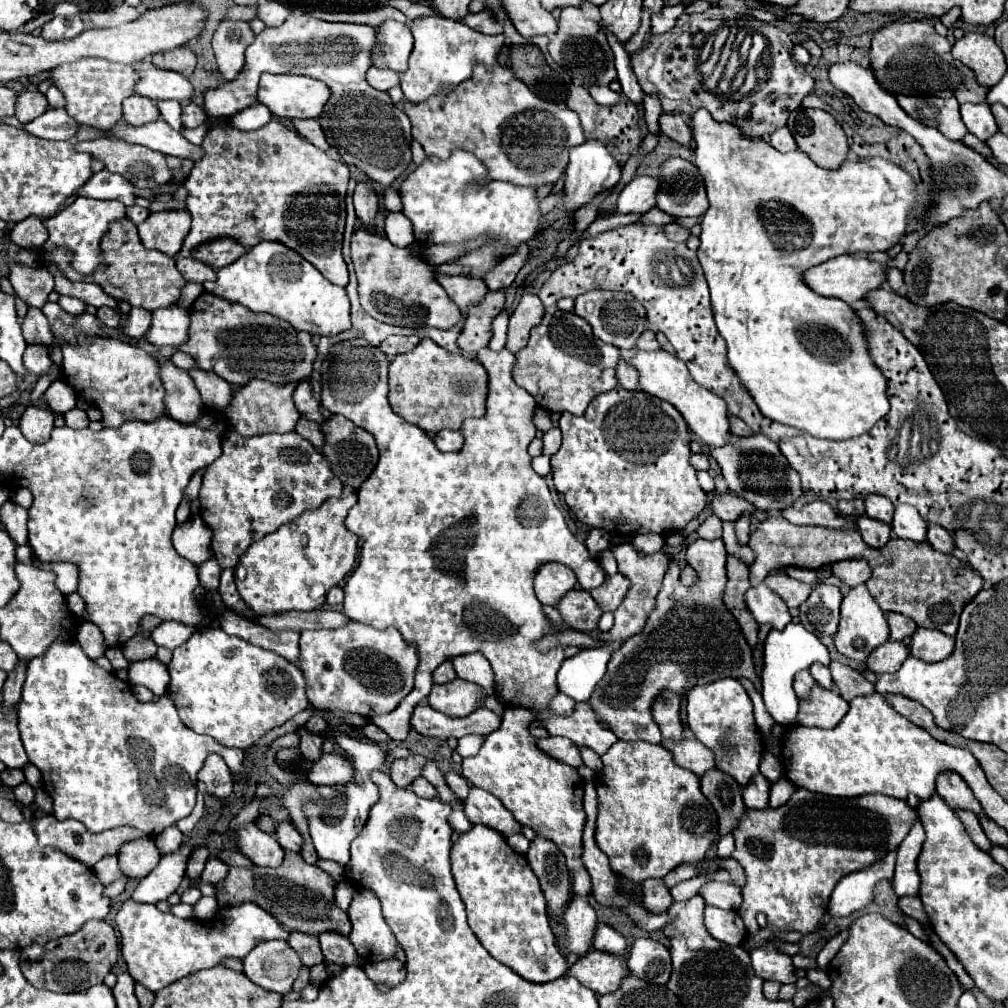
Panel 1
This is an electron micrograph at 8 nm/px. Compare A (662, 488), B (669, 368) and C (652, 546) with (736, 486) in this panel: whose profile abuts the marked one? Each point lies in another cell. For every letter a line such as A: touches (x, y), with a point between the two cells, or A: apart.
A: apart
B: touches (729, 439)
C: apart

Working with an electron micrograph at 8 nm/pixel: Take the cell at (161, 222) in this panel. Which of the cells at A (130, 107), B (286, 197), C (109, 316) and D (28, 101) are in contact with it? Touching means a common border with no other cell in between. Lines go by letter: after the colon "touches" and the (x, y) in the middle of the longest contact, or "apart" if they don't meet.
A: apart
B: touches (188, 232)
C: apart
D: apart

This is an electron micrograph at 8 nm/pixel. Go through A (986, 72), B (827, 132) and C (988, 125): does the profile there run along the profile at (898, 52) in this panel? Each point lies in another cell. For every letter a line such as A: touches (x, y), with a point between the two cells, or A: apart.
A: touches (968, 67)
B: apart
C: touches (971, 102)

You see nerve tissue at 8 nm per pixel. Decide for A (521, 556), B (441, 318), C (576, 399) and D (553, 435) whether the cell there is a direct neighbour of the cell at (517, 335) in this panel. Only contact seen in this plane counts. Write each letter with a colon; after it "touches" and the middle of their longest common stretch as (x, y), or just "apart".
A: touches (510, 351)
B: apart
C: touches (529, 334)
D: apart

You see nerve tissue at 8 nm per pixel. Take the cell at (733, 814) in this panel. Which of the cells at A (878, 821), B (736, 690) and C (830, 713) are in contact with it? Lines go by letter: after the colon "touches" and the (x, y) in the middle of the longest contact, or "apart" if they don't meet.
A: touches (738, 820)
B: touches (730, 775)
C: apart

